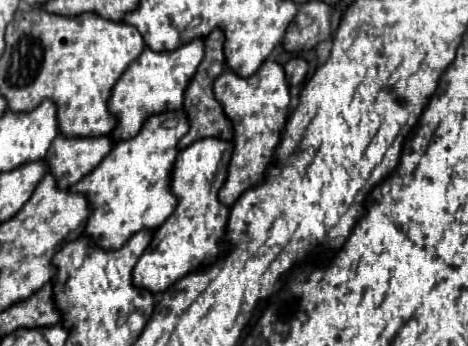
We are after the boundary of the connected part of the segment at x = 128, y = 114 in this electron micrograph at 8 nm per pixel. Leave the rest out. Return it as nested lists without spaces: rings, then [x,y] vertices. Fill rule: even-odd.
[[[194,38],[188,44],[178,46],[172,52],[154,52],[148,46],[142,50],[138,60],[134,60],[126,72],[120,76],[120,80],[114,86],[114,92],[110,96],[110,112],[118,116],[118,126],[110,134],[114,140],[126,140],[130,136],[136,136],[142,128],[142,122],[160,112],[178,110],[184,102],[184,92],[194,78],[200,62],[204,56],[204,38]]]

